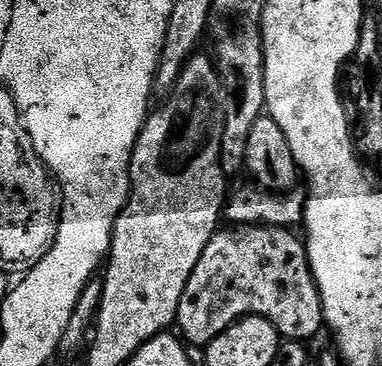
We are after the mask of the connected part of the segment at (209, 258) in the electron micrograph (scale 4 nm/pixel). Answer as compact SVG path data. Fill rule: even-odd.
M232 226L227 230L229 232L217 231L210 238L206 250L202 250L202 258L198 258L198 266L194 266L186 282L186 290L182 290L176 315L179 335L193 349L204 350L210 342L214 342L214 338L218 338L218 334L246 316L261 316L263 320L269 320L284 340L308 342L311 336L319 334L320 328L322 332L325 323L320 305L320 287L312 277L305 241L301 237L299 240L292 230L273 230L263 226Z

